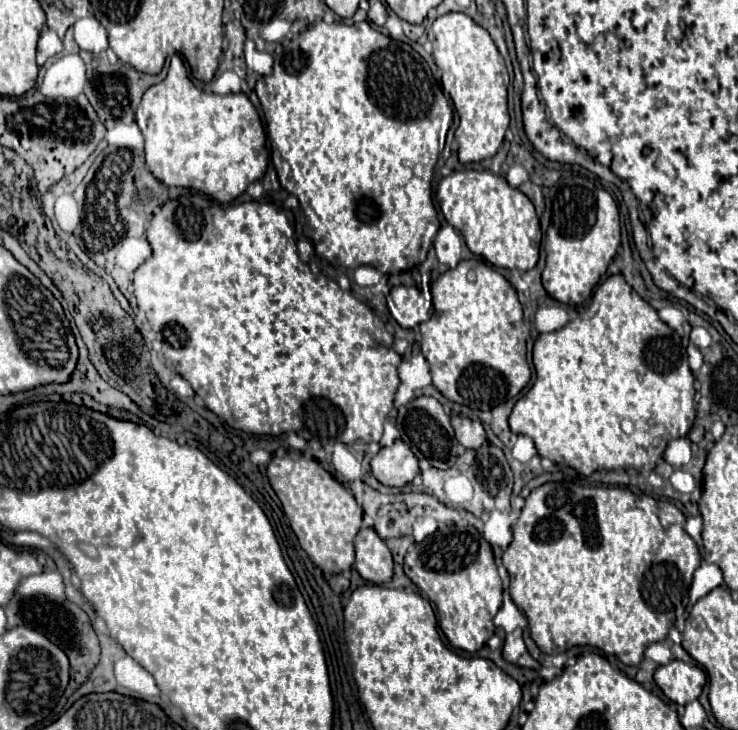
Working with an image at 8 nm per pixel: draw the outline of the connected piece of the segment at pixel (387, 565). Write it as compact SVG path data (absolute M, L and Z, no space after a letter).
M362 528L356 534L354 546L356 546L354 568L358 570L358 574L366 582L388 584L394 576L394 564L392 554L384 544L384 540L372 528Z

